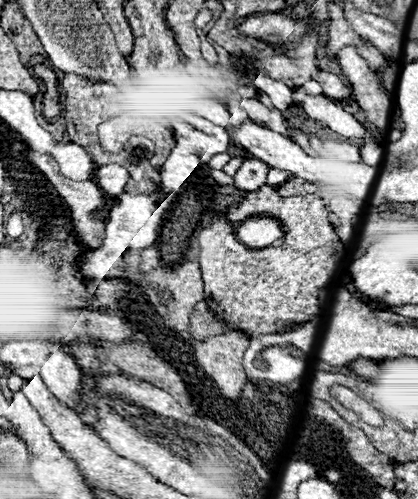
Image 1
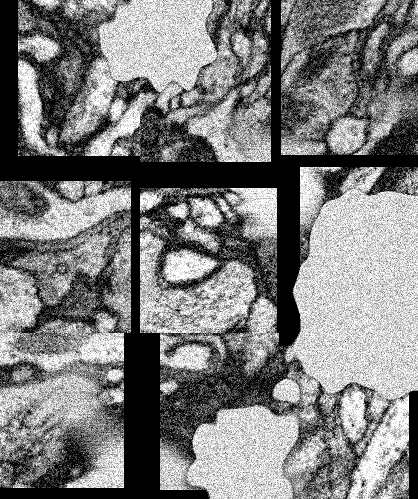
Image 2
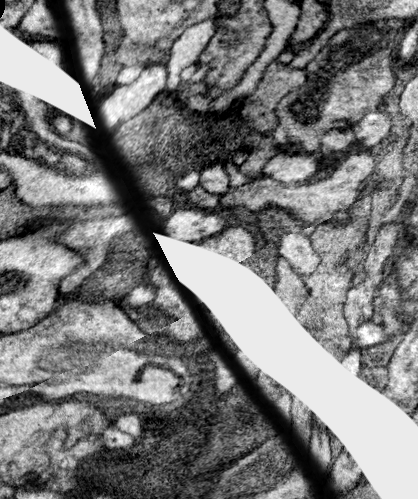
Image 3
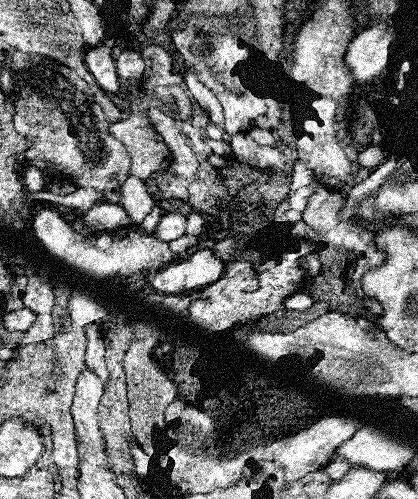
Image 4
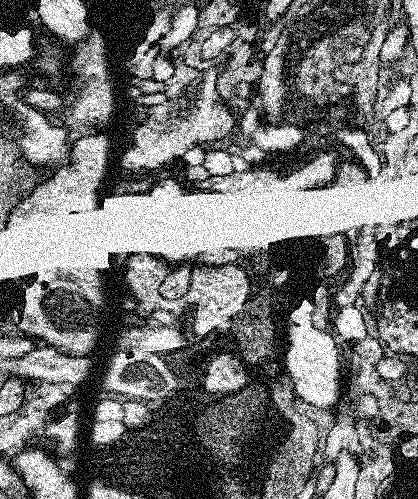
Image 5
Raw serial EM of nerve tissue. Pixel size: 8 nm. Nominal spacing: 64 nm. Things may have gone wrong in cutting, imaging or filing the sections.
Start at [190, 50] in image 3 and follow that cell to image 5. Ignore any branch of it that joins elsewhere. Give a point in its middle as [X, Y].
[184, 20]

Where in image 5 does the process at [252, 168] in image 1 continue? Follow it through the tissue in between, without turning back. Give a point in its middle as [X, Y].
[217, 161]

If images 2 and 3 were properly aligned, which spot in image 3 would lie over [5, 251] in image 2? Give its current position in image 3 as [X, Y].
[41, 225]

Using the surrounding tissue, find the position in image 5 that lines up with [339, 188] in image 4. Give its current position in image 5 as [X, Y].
[86, 131]

